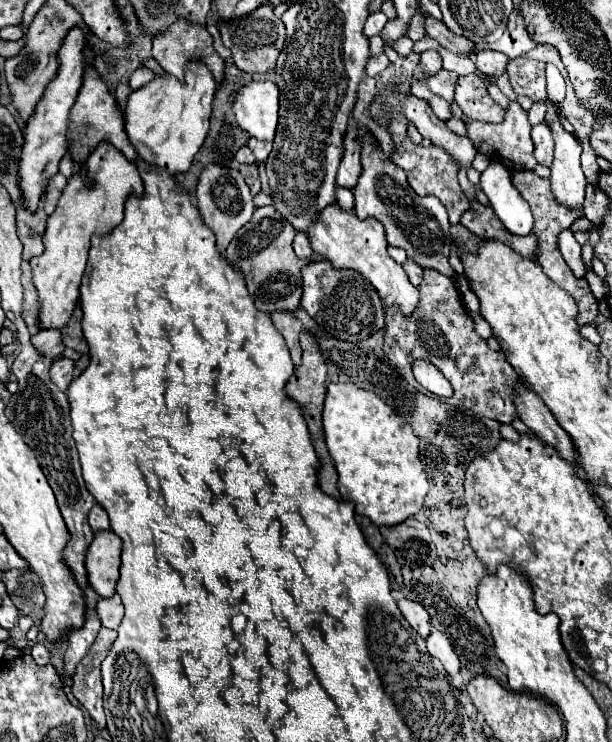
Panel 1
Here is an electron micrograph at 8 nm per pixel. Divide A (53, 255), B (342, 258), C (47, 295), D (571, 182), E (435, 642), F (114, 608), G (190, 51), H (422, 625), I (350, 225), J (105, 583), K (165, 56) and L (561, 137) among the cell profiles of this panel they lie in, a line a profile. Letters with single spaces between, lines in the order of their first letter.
A C
B I
D L
E
F
G K
H
J

